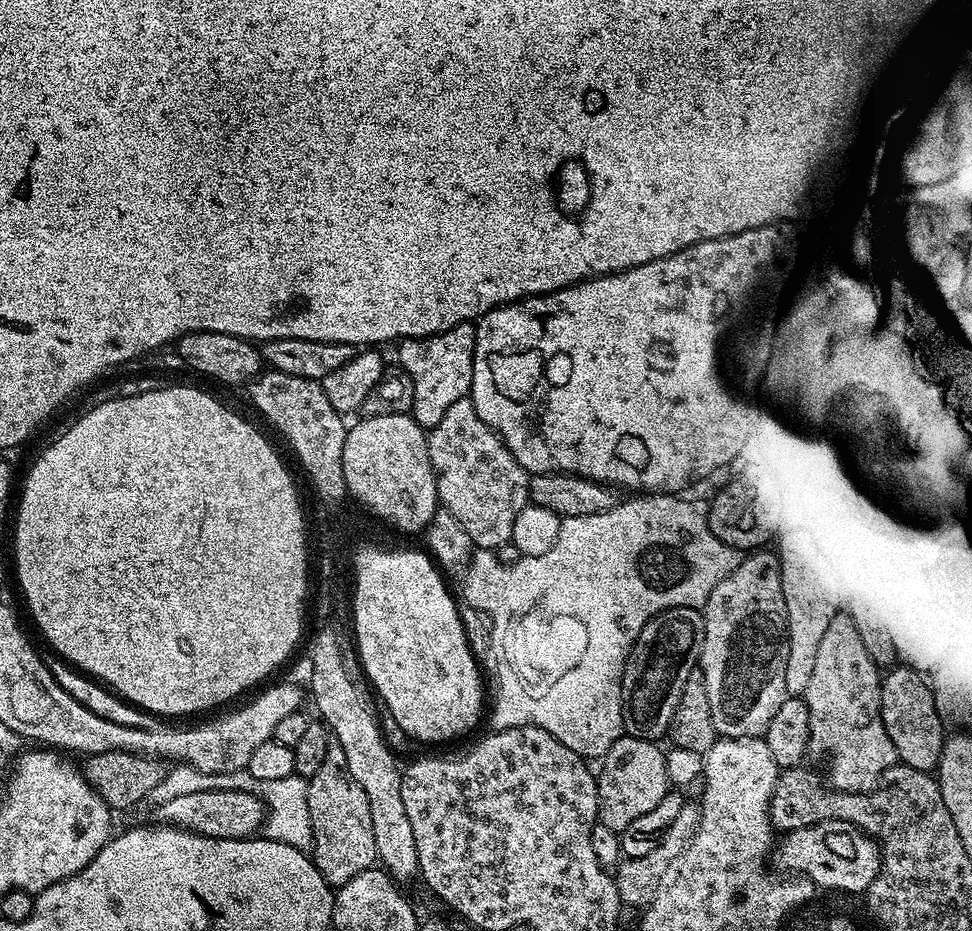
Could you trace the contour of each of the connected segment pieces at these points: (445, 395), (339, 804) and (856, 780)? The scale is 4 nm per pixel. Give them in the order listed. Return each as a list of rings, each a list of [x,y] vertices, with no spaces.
[[[471,323],[456,324],[445,332],[436,332],[432,336],[419,338],[404,338],[395,345],[396,356],[400,359],[403,375],[412,383],[411,417],[417,420],[421,428],[430,430],[454,402],[465,399],[472,387],[472,342],[476,337],[475,327]]]
[[[332,738],[329,739],[326,758],[318,774],[308,780],[308,801],[310,802],[310,822],[314,826],[314,842],[312,843],[312,863],[322,874],[322,878],[330,886],[339,886],[350,882],[362,870],[373,867],[377,863],[374,846],[374,822],[370,822],[370,802],[366,802],[366,793],[362,786],[354,782],[354,774],[346,766],[346,754],[342,754],[342,746]]]
[[[838,614],[830,622],[818,654],[814,657],[814,671],[810,673],[810,686],[806,686],[803,702],[809,714],[809,753],[821,752],[828,759],[828,780],[837,793],[865,793],[880,783],[880,776],[886,769],[897,763],[896,751],[882,726],[880,717],[880,681],[881,673],[877,665],[868,657],[868,652],[860,642],[857,627]]]

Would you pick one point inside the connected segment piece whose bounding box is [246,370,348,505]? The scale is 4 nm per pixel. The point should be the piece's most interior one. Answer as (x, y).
(294, 405)

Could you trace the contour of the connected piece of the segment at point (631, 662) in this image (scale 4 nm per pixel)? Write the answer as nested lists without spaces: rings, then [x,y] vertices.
[[[679,611],[662,612],[646,622],[636,632],[636,641],[624,663],[624,673],[620,679],[622,694],[622,722],[625,733],[634,738],[642,738],[653,742],[667,737],[668,723],[674,714],[674,706],[678,706],[678,698],[682,695],[682,686],[686,686],[686,678],[698,664],[698,628],[687,620],[687,615]]]

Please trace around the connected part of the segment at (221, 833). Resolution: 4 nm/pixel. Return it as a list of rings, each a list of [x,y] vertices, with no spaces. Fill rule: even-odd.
[[[198,790],[194,794],[178,794],[178,798],[170,798],[157,803],[155,819],[165,826],[183,828],[186,832],[195,832],[201,836],[218,838],[219,840],[247,840],[255,837],[264,827],[264,803],[249,792],[230,790]]]

